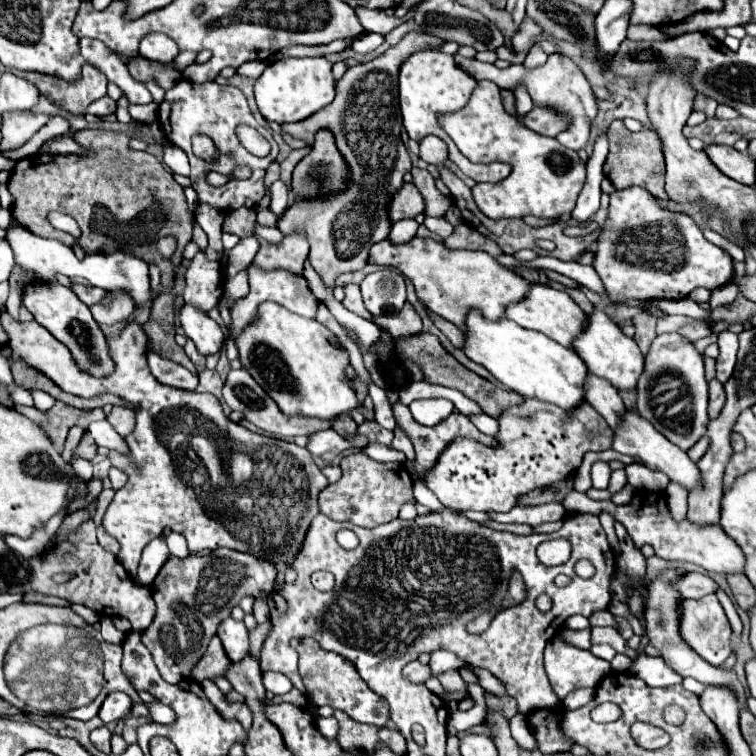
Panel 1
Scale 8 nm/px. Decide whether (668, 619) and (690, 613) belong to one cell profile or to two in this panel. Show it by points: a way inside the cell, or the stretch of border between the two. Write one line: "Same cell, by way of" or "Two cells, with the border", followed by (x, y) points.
Two cells, with the border (680, 599), (679, 632), (681, 638), (691, 647), (691, 650), (699, 653), (709, 664), (722, 667)

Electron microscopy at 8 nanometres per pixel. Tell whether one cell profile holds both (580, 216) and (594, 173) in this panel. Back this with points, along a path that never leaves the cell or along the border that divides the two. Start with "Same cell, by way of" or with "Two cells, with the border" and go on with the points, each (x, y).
Same cell, by way of (589, 207)

